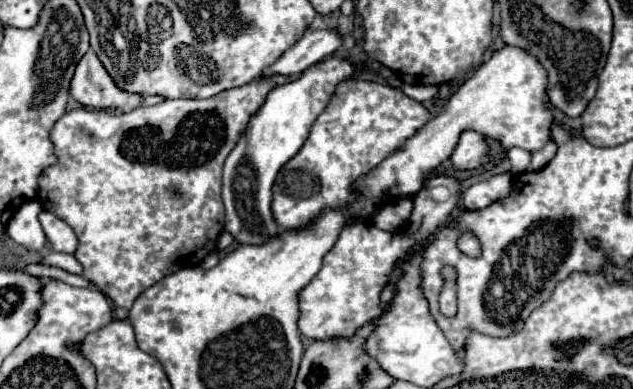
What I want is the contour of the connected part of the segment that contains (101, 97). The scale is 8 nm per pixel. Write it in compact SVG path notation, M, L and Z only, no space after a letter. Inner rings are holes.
M88 51L76 65L70 81L70 95L90 109L116 109L128 113L140 107L142 97L118 89L94 51Z

